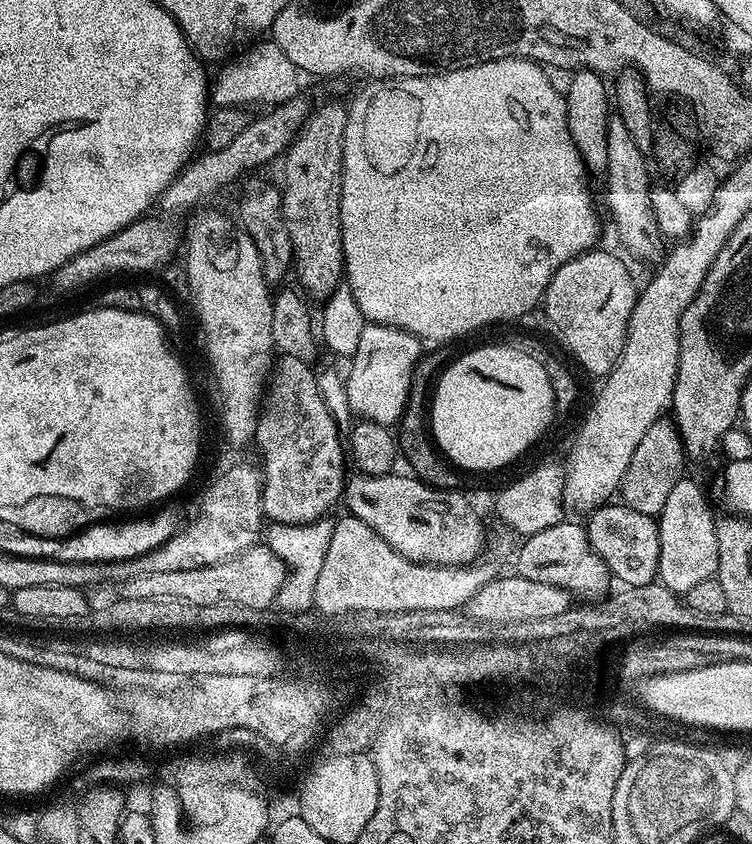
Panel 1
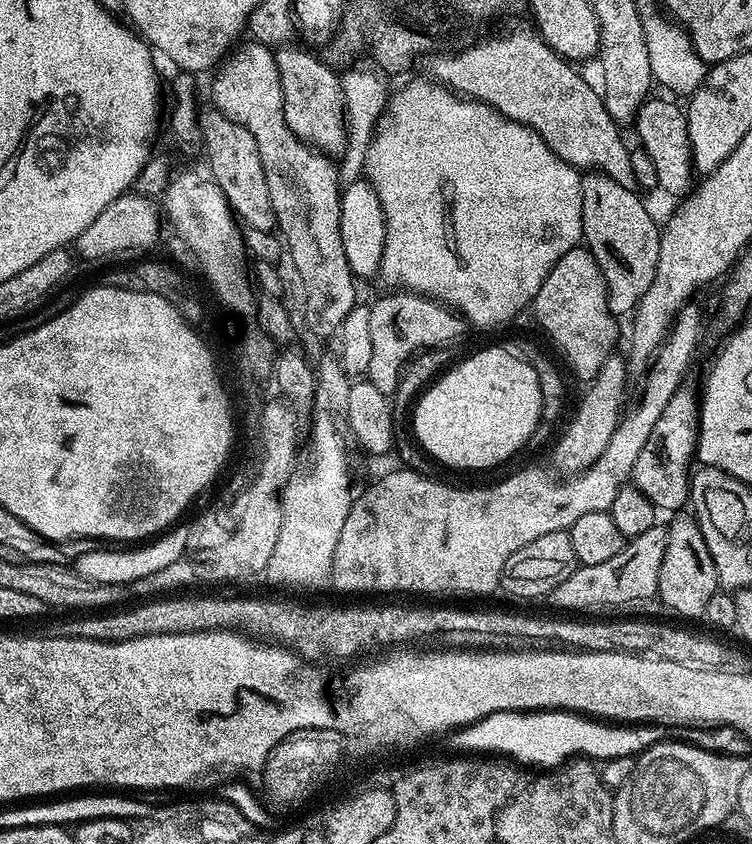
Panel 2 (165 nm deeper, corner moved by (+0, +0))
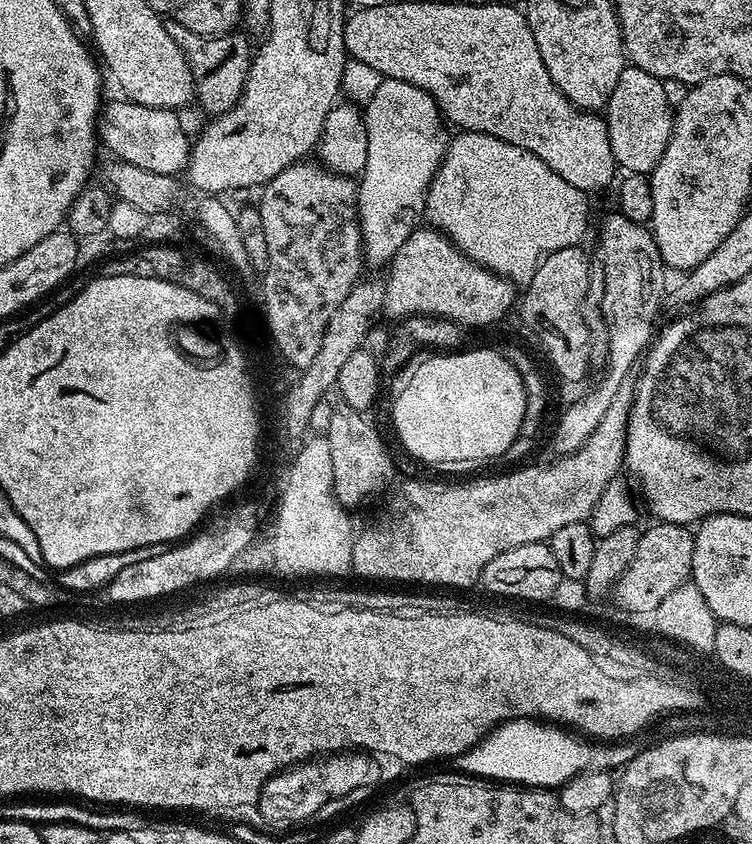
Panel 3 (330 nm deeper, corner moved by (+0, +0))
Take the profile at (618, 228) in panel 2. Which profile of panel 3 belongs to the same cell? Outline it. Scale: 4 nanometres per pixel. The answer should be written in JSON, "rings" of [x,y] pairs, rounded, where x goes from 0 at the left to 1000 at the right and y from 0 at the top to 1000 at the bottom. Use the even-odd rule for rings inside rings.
{"rings":[[[823,254],[806,257],[798,265],[795,316],[805,322],[805,352],[798,359],[798,366],[811,396],[809,428],[801,436],[803,447],[746,491],[745,499],[739,502],[739,531],[745,538],[769,534],[779,519],[790,514],[806,486],[811,486],[816,467],[822,467],[824,459],[836,449],[835,440],[844,429],[847,432],[867,406],[867,383],[871,382],[872,373],[878,370],[878,359],[883,355],[886,319],[866,274],[855,265],[838,263]]]}

